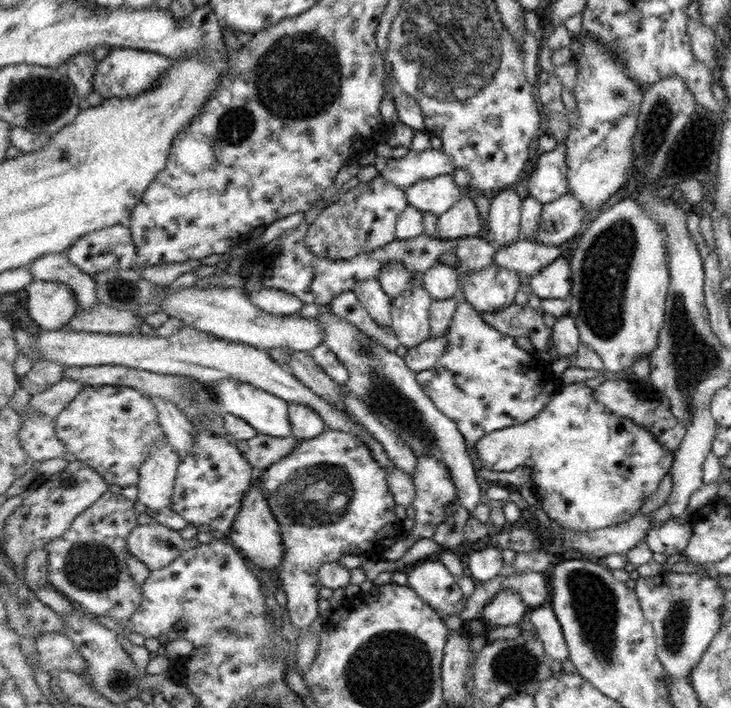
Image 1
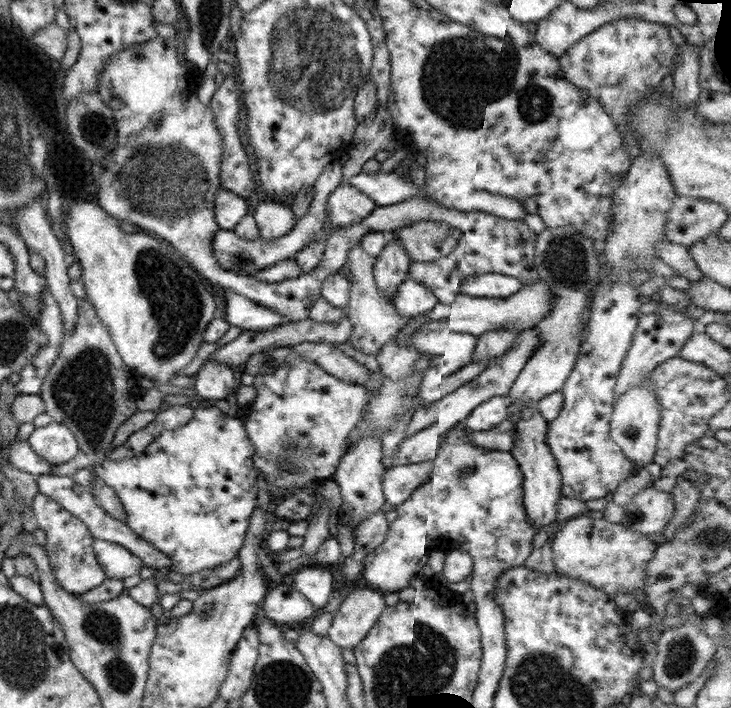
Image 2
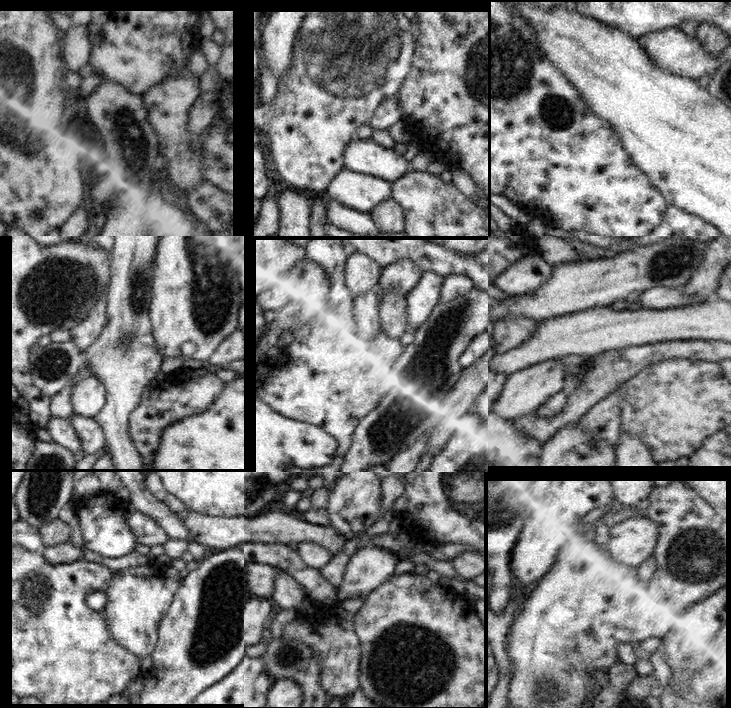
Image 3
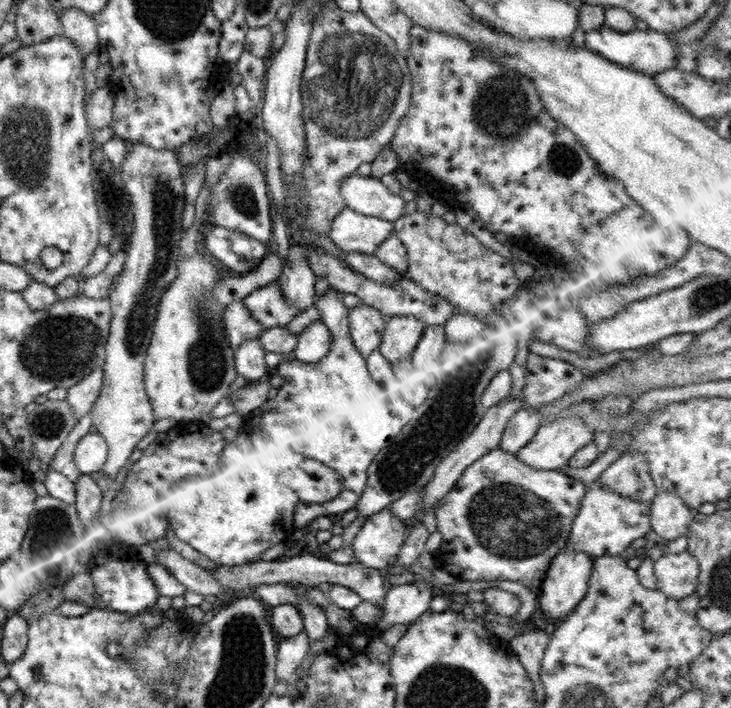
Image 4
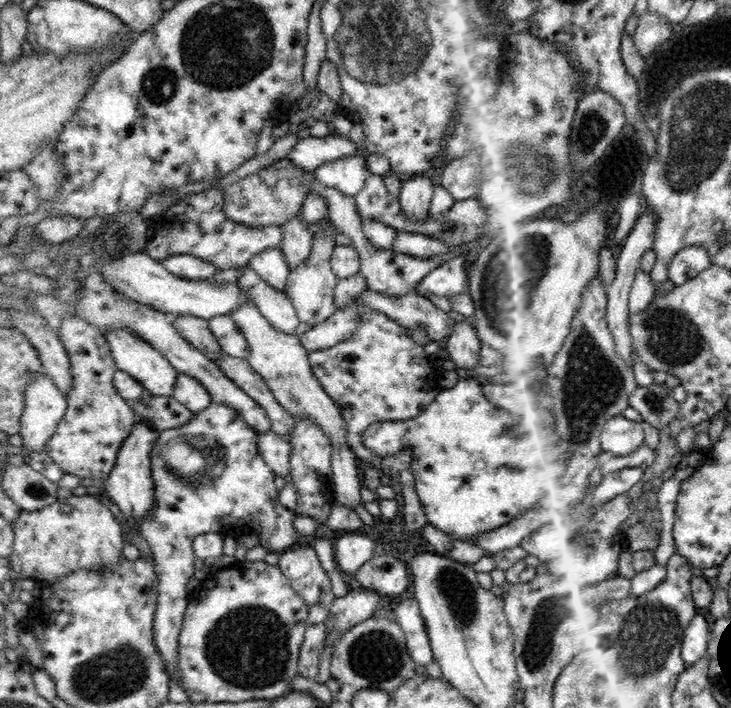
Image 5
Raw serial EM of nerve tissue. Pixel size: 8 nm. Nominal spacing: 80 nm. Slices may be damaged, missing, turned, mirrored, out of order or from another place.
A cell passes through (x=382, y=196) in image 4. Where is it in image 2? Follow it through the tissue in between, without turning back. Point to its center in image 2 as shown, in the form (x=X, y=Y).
(x=385, y=189)

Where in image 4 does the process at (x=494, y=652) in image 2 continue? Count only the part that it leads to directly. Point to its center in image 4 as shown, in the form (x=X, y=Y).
(x=501, y=521)

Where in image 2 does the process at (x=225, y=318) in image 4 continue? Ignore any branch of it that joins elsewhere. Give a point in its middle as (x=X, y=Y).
(x=239, y=312)

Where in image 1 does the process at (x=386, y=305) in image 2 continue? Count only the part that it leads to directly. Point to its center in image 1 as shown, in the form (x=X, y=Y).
(x=410, y=312)

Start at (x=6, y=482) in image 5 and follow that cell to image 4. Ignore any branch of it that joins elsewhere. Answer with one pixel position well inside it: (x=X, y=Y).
(x=675, y=574)

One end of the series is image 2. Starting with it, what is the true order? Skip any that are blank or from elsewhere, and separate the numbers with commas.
2, 5, 1, 3, 4

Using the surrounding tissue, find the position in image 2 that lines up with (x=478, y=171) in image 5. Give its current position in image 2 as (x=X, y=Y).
(x=211, y=199)

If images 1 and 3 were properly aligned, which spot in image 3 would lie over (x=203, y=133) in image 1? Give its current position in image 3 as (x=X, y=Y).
(x=592, y=117)

